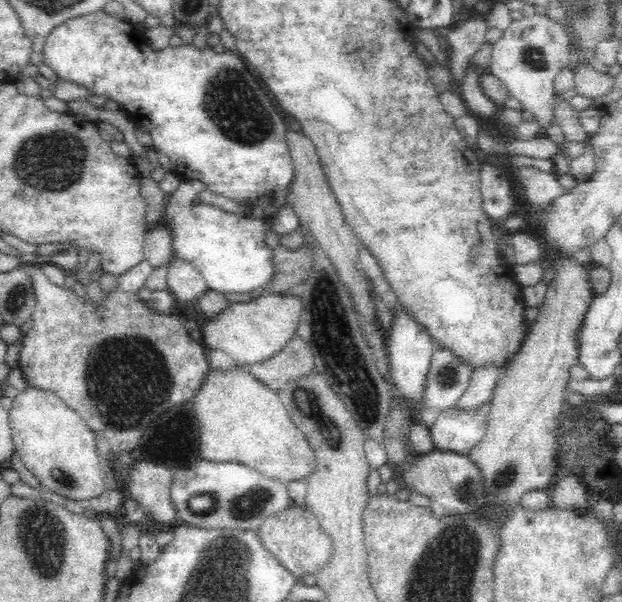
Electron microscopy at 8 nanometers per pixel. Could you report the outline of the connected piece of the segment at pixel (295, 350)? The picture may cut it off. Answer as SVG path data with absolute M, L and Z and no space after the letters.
M295 334L271 359L257 365L249 365L248 369L276 391L277 387L285 383L289 377L297 377L313 369L312 356L307 341Z

